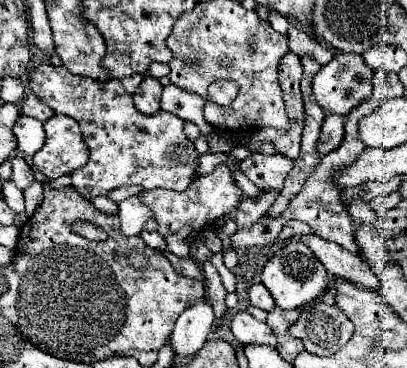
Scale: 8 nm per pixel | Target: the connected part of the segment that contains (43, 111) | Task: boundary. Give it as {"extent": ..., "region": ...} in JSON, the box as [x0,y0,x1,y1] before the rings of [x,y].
{"extent":[20,93,54,123],"region":[[[26,93],[26,97],[20,103],[20,113],[28,115],[28,117],[34,117],[34,119],[38,119],[42,123],[48,121],[54,115],[54,111],[50,111],[50,107],[38,103],[38,99],[34,97],[34,93]]]}

